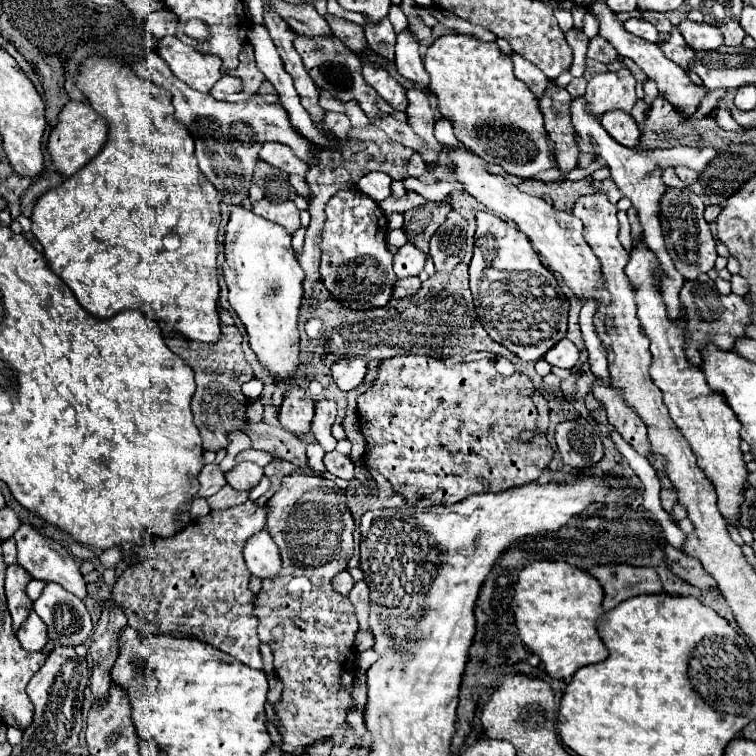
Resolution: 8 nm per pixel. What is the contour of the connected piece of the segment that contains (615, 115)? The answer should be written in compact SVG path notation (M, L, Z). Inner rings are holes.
M612 110L612 112L606 112L600 118L600 124L622 146L628 146L628 148L636 148L638 146L642 132L640 132L636 120L630 114Z

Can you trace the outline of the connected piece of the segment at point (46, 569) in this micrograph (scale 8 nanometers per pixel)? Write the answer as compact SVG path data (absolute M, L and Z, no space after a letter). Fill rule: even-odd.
M20 522L20 528L14 534L14 538L18 542L18 564L32 578L44 580L44 582L56 582L62 588L66 588L68 592L72 592L74 596L78 596L80 600L84 600L88 596L88 588L86 588L86 582L84 582L84 576L80 574L74 558L68 554L68 550L62 544L42 536L32 524L26 524L26 522Z

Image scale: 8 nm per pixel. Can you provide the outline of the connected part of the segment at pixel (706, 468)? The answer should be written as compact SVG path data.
M644 242L636 244L630 260L626 264L626 274L634 284L634 296L638 306L638 318L646 336L650 338L650 380L658 384L662 390L662 400L670 412L670 418L682 432L682 436L690 442L692 452L696 456L698 468L706 474L706 478L714 484L718 496L718 510L730 522L732 528L740 524L740 506L744 500L744 488L748 482L748 468L740 452L740 422L734 412L728 408L722 394L716 394L708 388L706 378L700 368L688 364L684 356L684 316L678 322L670 322L666 314L666 306L658 292L658 278L654 274L658 268L658 260L654 252L650 252Z

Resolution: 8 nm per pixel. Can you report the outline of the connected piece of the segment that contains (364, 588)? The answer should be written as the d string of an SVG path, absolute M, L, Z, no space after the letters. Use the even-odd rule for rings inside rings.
M364 580L356 582L354 588L350 590L348 598L350 598L350 602L352 602L354 610L356 610L360 628L368 628L368 614L370 614L370 590L368 590L368 584Z

